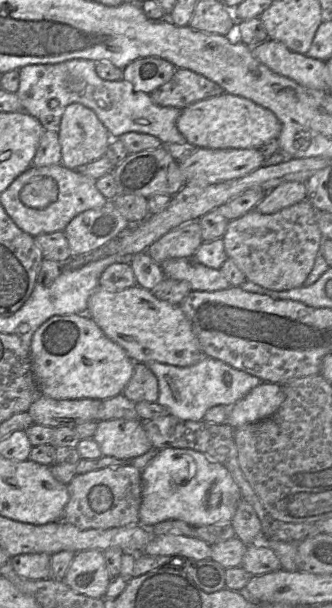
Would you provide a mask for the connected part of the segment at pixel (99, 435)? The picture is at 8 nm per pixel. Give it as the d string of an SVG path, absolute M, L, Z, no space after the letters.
M111 419L98 421L92 437L99 445L103 456L130 461L152 448L152 444L140 419Z

